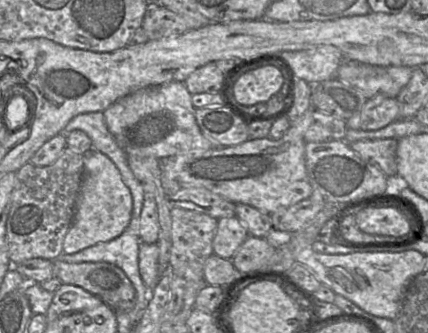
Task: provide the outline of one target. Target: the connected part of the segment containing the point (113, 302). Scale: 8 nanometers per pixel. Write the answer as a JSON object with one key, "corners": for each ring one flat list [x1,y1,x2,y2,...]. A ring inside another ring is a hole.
{"corners":[[54,261,54,278,75,285,100,298,116,314,134,307,136,290,121,268,107,262,67,263]]}

